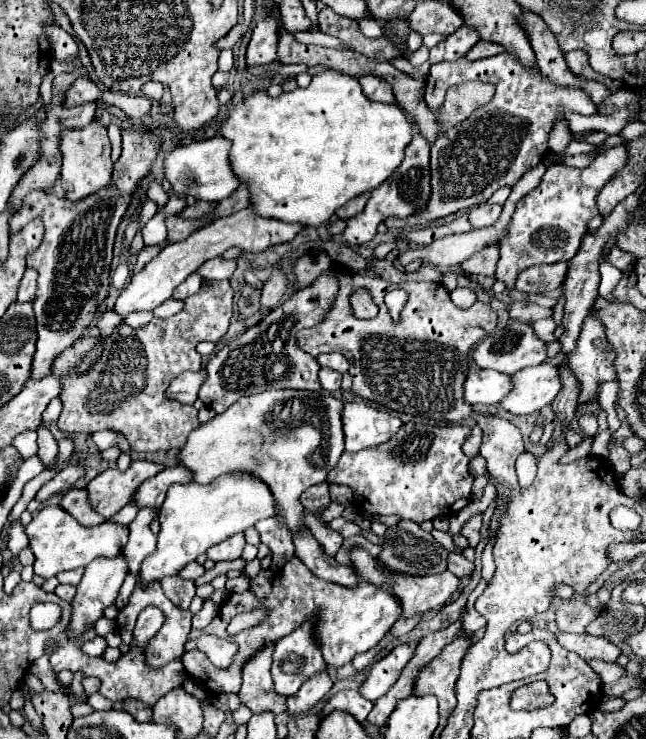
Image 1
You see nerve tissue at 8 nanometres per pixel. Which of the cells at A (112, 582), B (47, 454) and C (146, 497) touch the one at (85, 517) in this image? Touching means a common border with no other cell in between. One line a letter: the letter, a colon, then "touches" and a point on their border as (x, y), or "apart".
A: apart
B: apart
C: apart

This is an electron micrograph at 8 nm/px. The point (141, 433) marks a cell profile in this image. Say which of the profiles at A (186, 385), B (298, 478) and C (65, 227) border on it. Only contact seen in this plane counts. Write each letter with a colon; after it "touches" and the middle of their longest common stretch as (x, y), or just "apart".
A: touches (170, 383)
B: touches (188, 435)
C: touches (63, 353)

